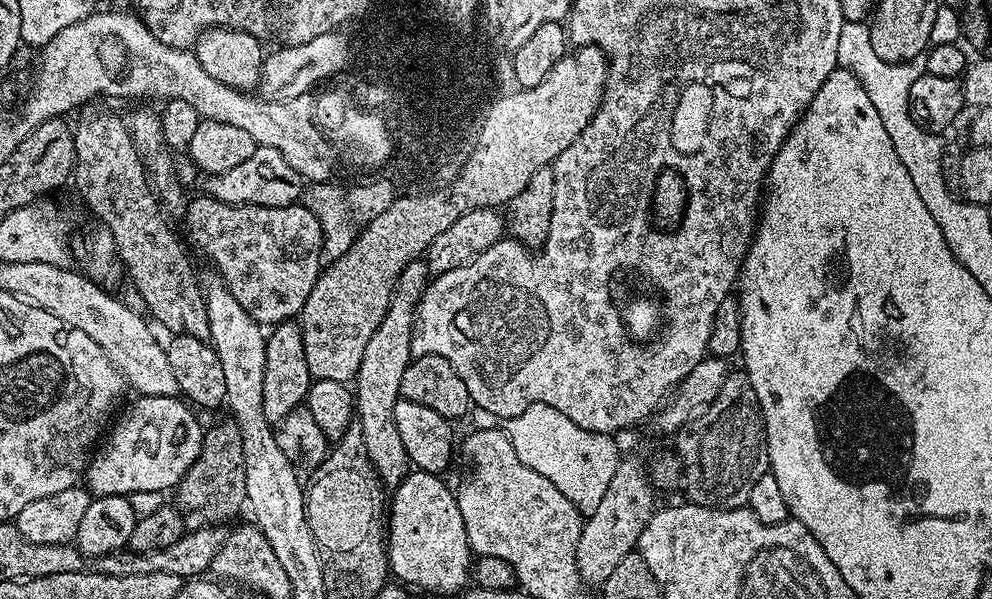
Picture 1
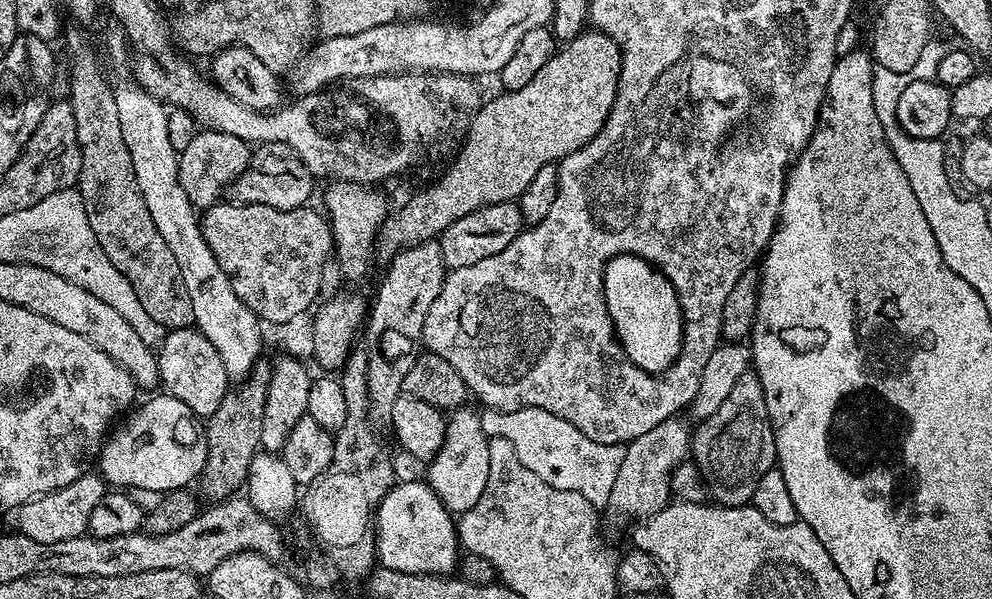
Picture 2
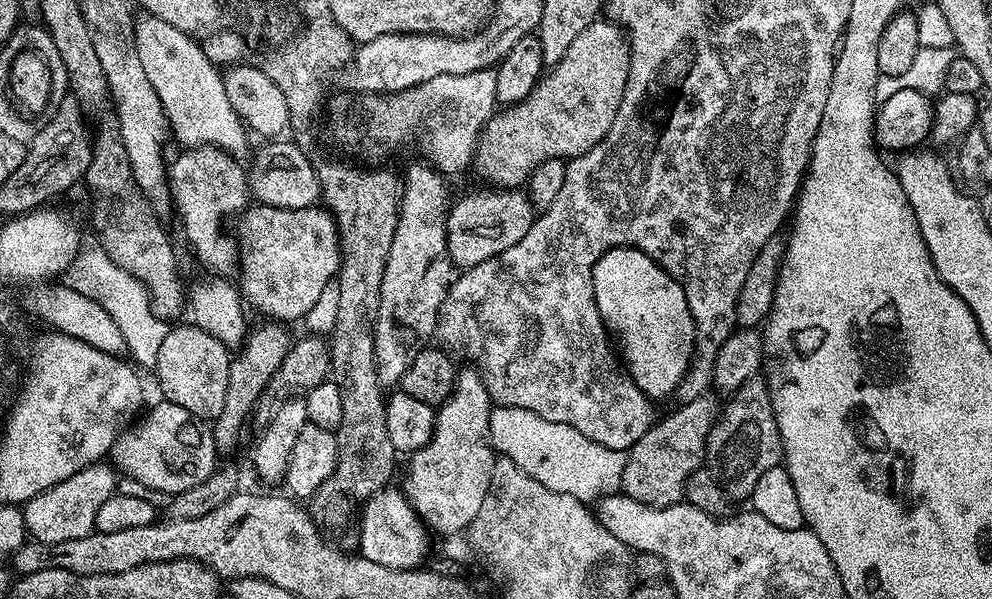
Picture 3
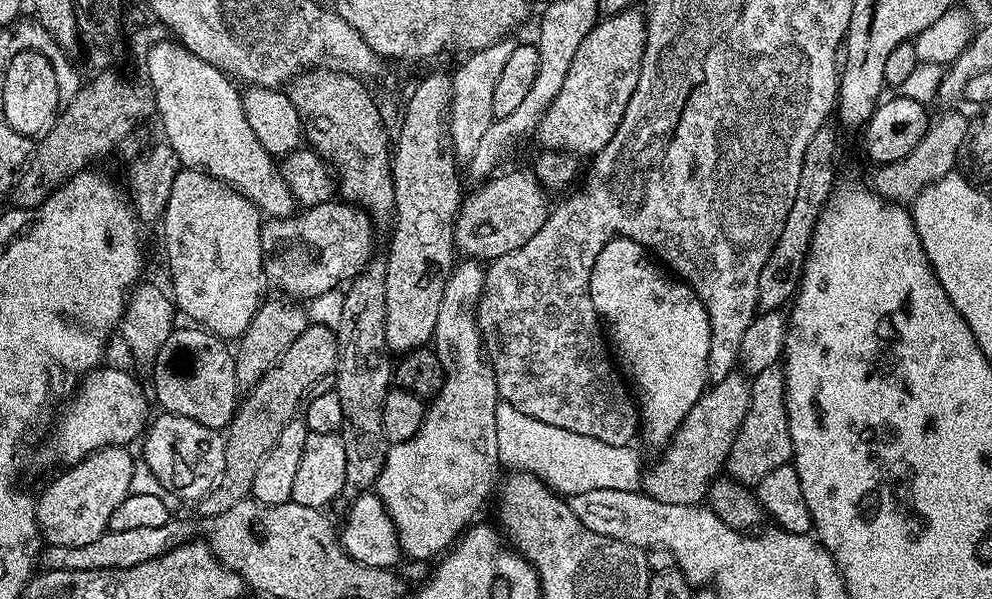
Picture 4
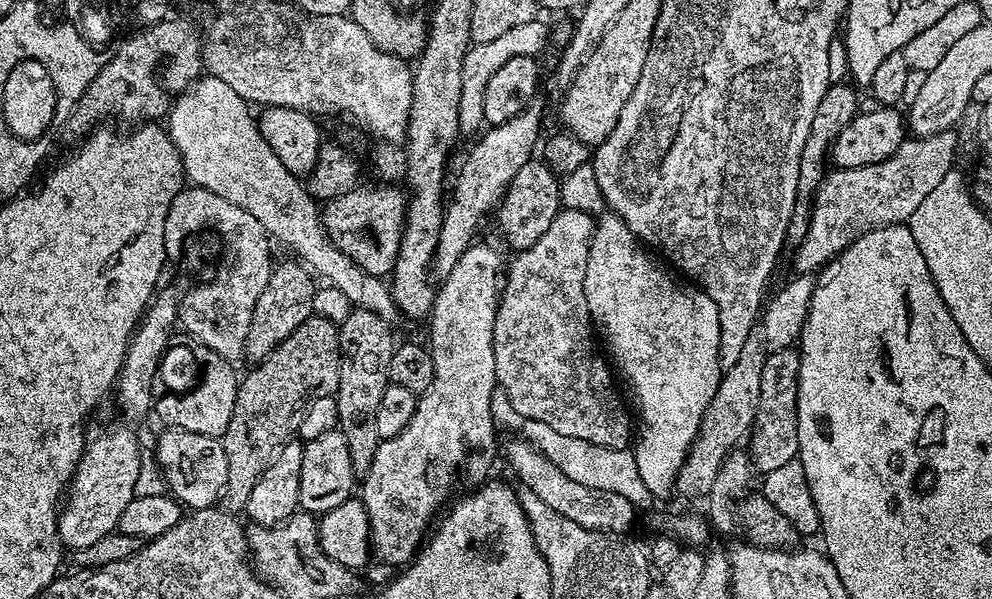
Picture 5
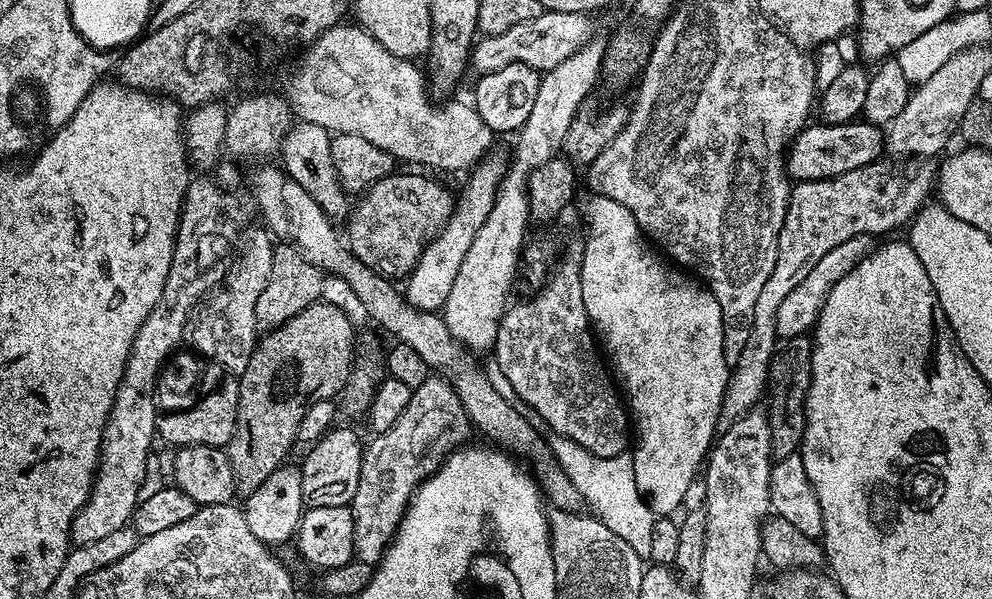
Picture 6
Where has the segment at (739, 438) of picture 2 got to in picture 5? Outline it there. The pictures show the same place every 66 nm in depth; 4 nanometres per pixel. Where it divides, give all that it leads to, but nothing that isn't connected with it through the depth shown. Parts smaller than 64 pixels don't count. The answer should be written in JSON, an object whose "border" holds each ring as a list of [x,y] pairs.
{"border":[[[795,347],[777,352],[768,352],[762,366],[762,394],[758,394],[758,414],[752,426],[750,455],[757,473],[763,474],[781,468],[782,465],[797,459],[800,455],[798,446],[798,378],[800,377],[800,353]]]}

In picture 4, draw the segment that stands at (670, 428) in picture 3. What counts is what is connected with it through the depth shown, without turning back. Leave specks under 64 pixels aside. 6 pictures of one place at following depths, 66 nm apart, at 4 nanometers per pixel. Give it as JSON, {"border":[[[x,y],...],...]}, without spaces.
{"border":[[[733,370],[721,384],[712,384],[694,402],[690,414],[664,445],[660,461],[642,476],[642,488],[658,502],[674,506],[699,505],[708,495],[708,486],[727,465],[734,438],[748,413],[752,386],[747,375]]]}

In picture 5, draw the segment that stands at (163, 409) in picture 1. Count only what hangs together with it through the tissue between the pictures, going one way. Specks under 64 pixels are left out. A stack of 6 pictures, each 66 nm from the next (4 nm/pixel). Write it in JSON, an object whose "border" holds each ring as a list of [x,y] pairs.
{"border":[[[168,428],[161,434],[154,455],[164,471],[168,492],[175,496],[185,509],[211,508],[223,497],[228,463],[226,447],[217,437],[194,434],[181,428]]]}

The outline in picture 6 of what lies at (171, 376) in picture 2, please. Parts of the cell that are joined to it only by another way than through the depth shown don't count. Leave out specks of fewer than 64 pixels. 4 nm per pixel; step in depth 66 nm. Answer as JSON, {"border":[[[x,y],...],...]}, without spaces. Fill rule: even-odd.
{"border":[[[224,374],[216,384],[213,392],[204,397],[199,396],[200,384],[192,376],[184,376],[180,385],[172,392],[168,404],[172,408],[180,408],[177,412],[168,412],[157,415],[156,436],[164,439],[168,444],[176,444],[177,449],[187,448],[190,444],[210,446],[211,448],[224,448],[231,445],[234,434],[234,422],[238,414],[238,394],[240,381],[235,375]],[[189,404],[189,408],[184,408]]]}

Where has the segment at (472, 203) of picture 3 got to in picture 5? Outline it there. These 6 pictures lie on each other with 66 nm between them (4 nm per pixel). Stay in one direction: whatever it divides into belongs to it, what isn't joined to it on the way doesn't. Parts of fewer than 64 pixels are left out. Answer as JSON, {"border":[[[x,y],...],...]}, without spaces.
{"border":[[[533,158],[514,174],[510,186],[504,192],[503,198],[494,213],[496,228],[504,235],[504,240],[508,244],[513,244],[516,252],[525,252],[546,230],[550,230],[550,222],[562,210],[560,198],[561,177],[548,169],[548,165],[543,159]]]}

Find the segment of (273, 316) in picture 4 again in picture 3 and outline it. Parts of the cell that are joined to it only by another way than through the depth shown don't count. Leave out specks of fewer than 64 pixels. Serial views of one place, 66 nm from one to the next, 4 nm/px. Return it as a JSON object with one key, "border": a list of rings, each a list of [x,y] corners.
{"border":[[[264,322],[261,328],[253,327],[235,355],[230,366],[230,383],[226,388],[226,406],[211,425],[212,436],[216,439],[216,447],[221,453],[232,452],[239,446],[240,439],[244,436],[244,423],[251,418],[264,387],[273,383],[276,371],[292,349],[294,336],[284,328],[287,327],[280,322]]]}

